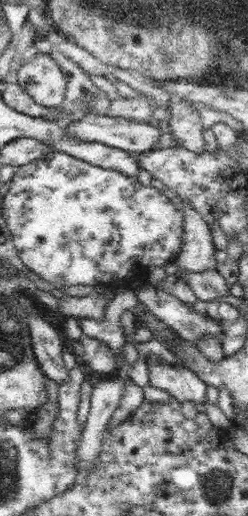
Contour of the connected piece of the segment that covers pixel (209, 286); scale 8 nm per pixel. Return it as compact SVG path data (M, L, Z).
M207 268L199 273L186 275L189 285L201 301L219 301L227 295L232 295L231 285L225 276L214 268Z

